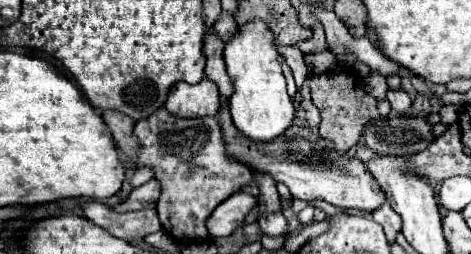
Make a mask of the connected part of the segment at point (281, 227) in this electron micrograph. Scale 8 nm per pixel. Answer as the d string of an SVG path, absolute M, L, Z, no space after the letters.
M265 212L259 216L259 226L267 236L283 236L287 234L287 220L281 212Z

